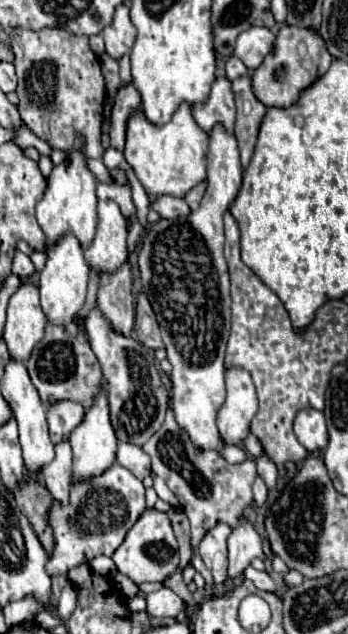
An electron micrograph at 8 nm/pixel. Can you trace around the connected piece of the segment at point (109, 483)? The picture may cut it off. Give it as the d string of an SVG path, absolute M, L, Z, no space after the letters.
M113 464L105 474L89 480L71 482L71 500L67 506L53 502L49 510L49 524L55 532L55 548L47 562L51 576L65 576L65 572L87 558L99 554L111 556L123 542L129 528L145 512L145 486L127 468Z

